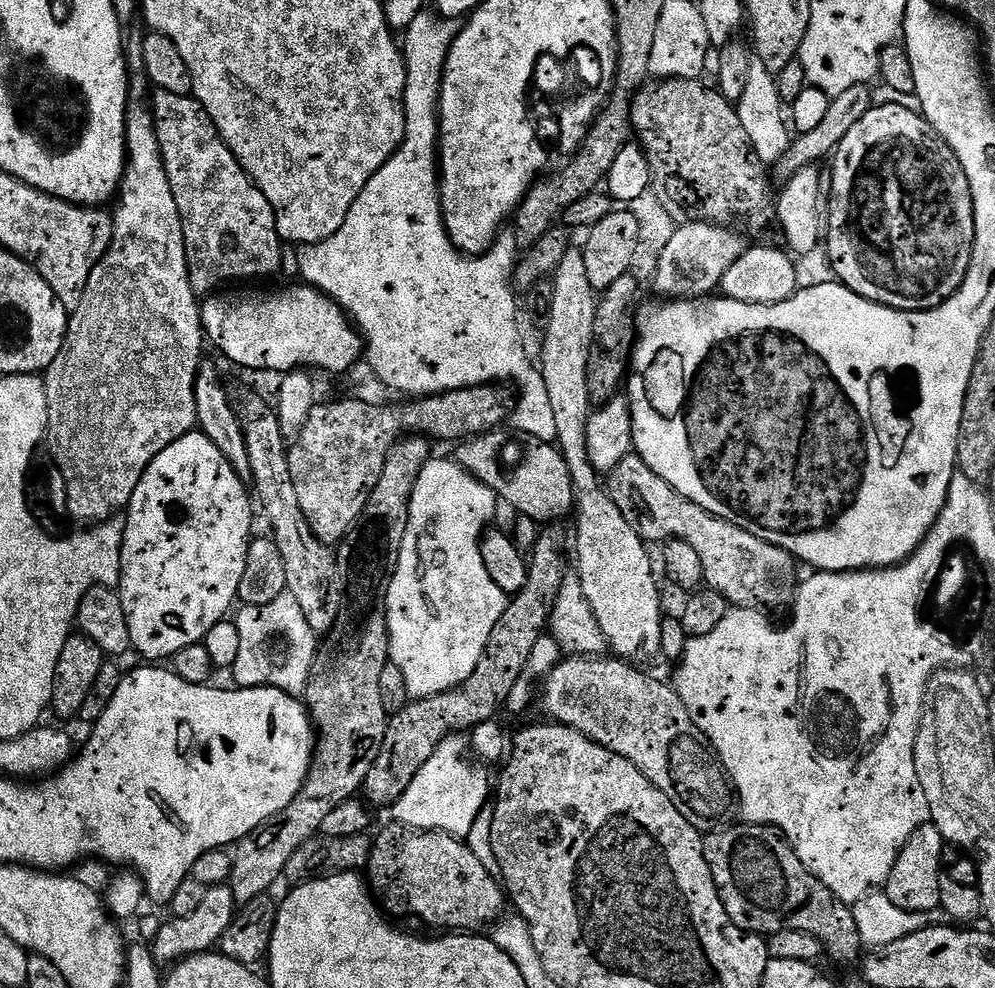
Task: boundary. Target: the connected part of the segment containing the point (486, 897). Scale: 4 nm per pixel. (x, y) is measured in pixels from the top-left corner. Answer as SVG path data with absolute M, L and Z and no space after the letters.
M398 823L391 827L375 837L368 859L366 880L377 893L389 896L418 919L437 924L440 930L476 934L501 919L504 904L506 908L505 889L461 837L421 832Z

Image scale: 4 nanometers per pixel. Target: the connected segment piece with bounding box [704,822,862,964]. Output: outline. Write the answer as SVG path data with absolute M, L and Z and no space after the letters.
M736 822L723 830L709 831L704 836L704 853L710 874L714 874L722 906L726 906L726 914L730 914L730 922L734 922L734 926L765 938L782 930L802 930L819 938L824 943L827 959L832 959L836 964L852 964L856 959L856 963L861 959L860 922L856 919L855 911L829 888L822 886L822 882L818 882L818 878L814 878L806 866L802 866L802 858L798 858L796 851L777 829L769 828L767 824Z

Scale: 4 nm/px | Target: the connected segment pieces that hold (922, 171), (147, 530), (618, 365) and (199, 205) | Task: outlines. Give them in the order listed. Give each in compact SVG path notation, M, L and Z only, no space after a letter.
M900 105L874 106L866 114L866 118L855 124L850 134L846 134L846 138L842 138L842 142L834 150L832 162L832 201L826 221L826 248L828 244L828 256L833 260L832 268L836 271L835 279L863 300L873 300L875 304L896 308L899 312L925 312L950 299L960 289L970 270L976 227L970 182L966 178L966 170L962 170L962 162L958 162L948 143L928 125L923 115L906 110Z
M199 430L178 438L150 462L126 509L128 521L125 519L122 524L118 585L122 610L126 610L126 626L130 626L132 648L148 659L145 661L171 661L179 651L201 643L204 635L233 611L232 603L235 605L240 595L246 554L254 536L252 508L254 512L245 481L240 480L234 466L226 462L222 450Z
M629 274L618 278L614 286L603 292L596 305L594 338L590 346L590 362L586 366L586 388L590 390L590 398L596 406L617 396L630 368L630 353L634 347L634 333L638 328L636 299L640 296L640 284L634 277Z
M161 91L155 96L156 140L161 146L164 170L182 218L192 289L198 294L212 294L221 286L231 285L228 284L231 280L256 280L259 276L277 275L282 262L282 241L276 229L276 215L270 202L266 202L266 194L258 190L240 165L239 158L225 146L214 122L195 98Z

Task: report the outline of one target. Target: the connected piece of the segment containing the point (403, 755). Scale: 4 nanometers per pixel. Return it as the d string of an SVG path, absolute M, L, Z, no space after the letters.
M560 526L545 527L530 552L526 586L522 586L522 590L509 599L474 674L448 692L427 696L424 700L412 700L404 710L389 719L382 750L370 774L366 774L362 789L363 799L373 809L387 809L396 804L398 798L406 794L410 782L414 782L414 774L418 774L418 770L430 762L434 750L438 750L440 743L453 735L454 730L471 730L495 719L496 712L501 711L516 680L528 664L532 649L549 631L550 606L556 603L556 595L566 579L564 551L567 548L569 551L570 540L564 537Z

